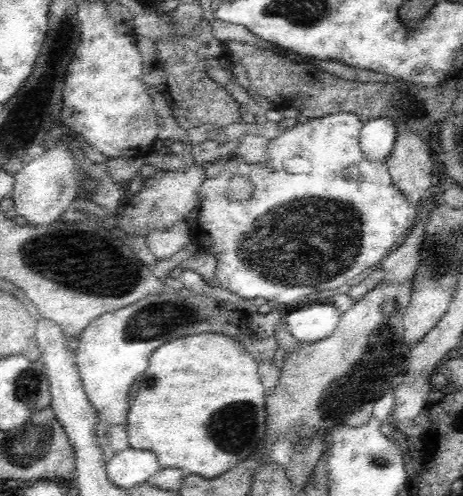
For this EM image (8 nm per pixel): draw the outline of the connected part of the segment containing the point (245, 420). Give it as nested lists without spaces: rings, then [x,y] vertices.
[[[202,332],[202,334],[194,334],[194,336],[182,336],[178,340],[170,340],[162,346],[158,346],[152,356],[150,356],[150,364],[146,368],[146,372],[142,374],[140,380],[140,390],[130,406],[127,414],[128,443],[129,448],[141,450],[152,450],[154,455],[158,457],[158,464],[162,469],[179,469],[185,474],[195,474],[203,476],[207,479],[216,478],[223,472],[230,470],[236,466],[241,460],[246,460],[250,456],[260,457],[262,460],[269,460],[266,445],[266,426],[267,418],[265,400],[267,394],[264,392],[262,381],[258,372],[259,362],[248,352],[248,349],[234,337],[226,336],[226,334],[217,332]]]

